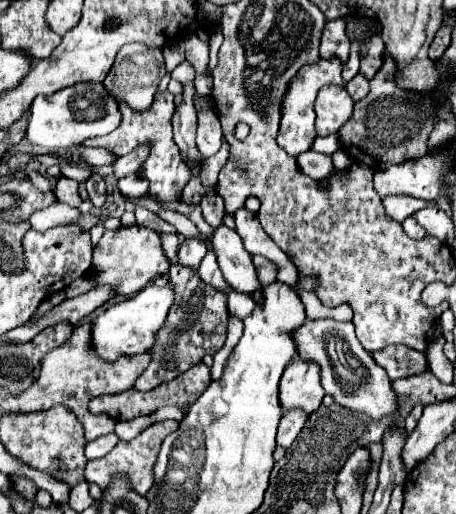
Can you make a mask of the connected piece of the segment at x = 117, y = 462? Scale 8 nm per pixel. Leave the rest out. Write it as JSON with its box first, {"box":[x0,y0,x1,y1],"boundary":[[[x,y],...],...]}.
{"box":[85,421,179,493],"boundary":[[[159,421],[159,423],[153,423],[151,427],[147,427],[141,435],[137,435],[133,441],[119,441],[115,445],[115,449],[111,453],[107,453],[105,457],[101,459],[93,459],[88,461],[87,469],[85,469],[85,479],[91,481],[91,483],[97,483],[99,487],[107,487],[107,483],[111,481],[111,477],[115,473],[125,473],[129,475],[135,491],[139,493],[147,493],[153,485],[155,485],[155,479],[153,479],[153,465],[157,461],[157,455],[159,455],[159,449],[161,449],[161,443],[167,435],[171,435],[173,431],[177,431],[179,427],[179,421]]]}

